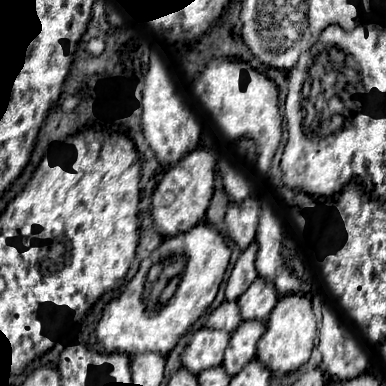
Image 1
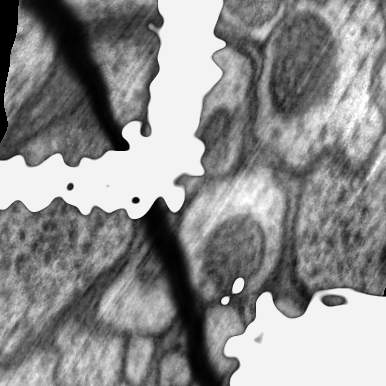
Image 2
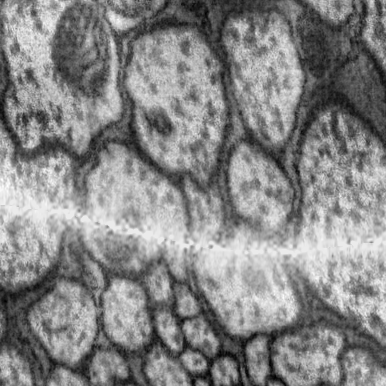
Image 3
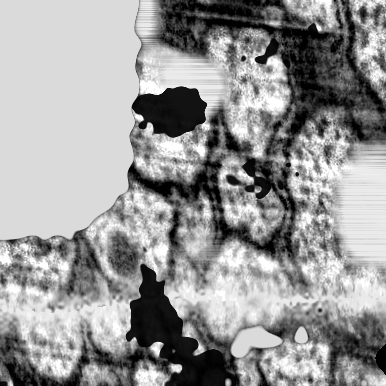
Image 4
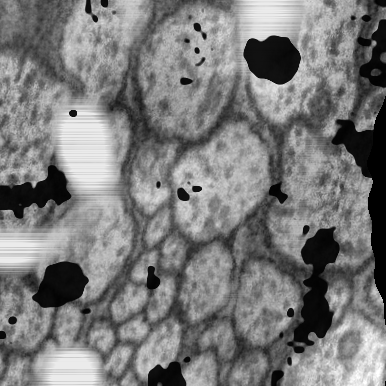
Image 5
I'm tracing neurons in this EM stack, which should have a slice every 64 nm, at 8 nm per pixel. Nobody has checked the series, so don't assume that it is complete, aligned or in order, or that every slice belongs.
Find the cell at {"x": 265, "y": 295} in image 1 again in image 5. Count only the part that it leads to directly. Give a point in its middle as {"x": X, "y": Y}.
{"x": 175, "y": 249}

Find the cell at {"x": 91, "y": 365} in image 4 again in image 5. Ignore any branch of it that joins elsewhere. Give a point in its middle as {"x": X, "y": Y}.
{"x": 220, "y": 335}

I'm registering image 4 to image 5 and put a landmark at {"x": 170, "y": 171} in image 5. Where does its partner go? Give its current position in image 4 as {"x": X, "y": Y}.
{"x": 175, "y": 210}

